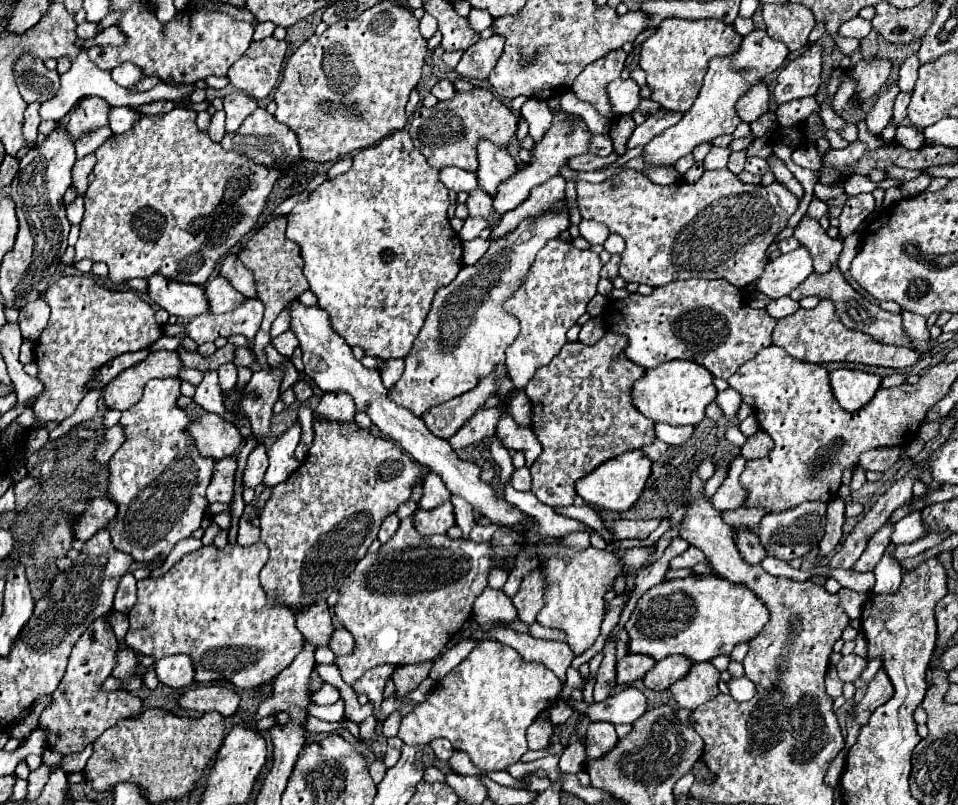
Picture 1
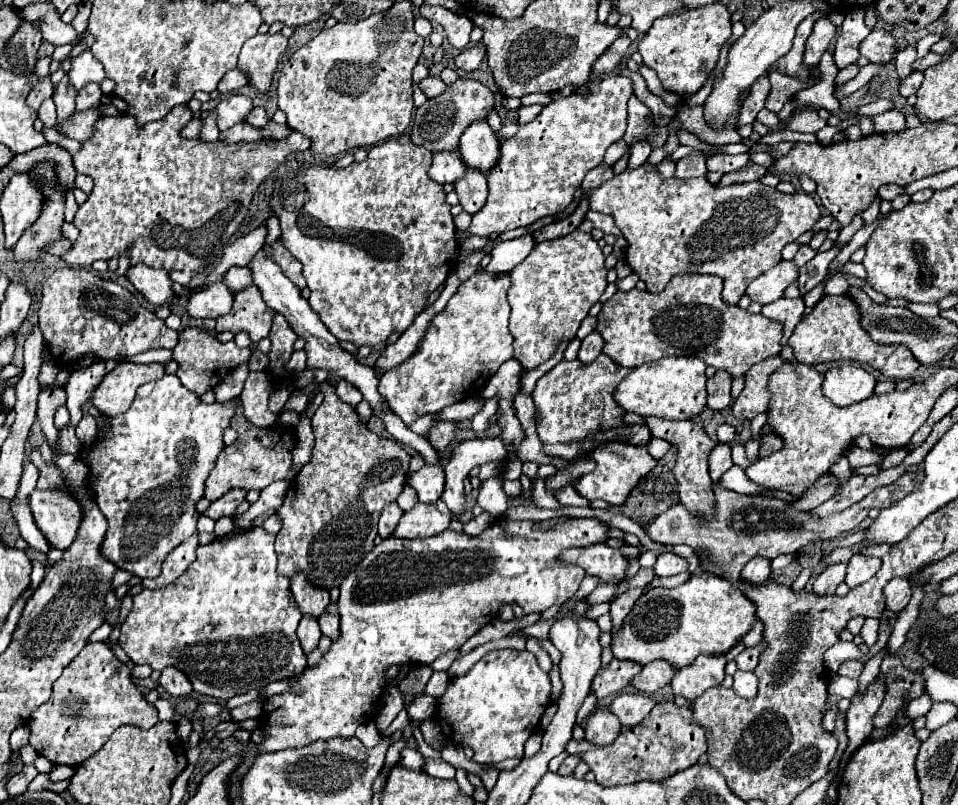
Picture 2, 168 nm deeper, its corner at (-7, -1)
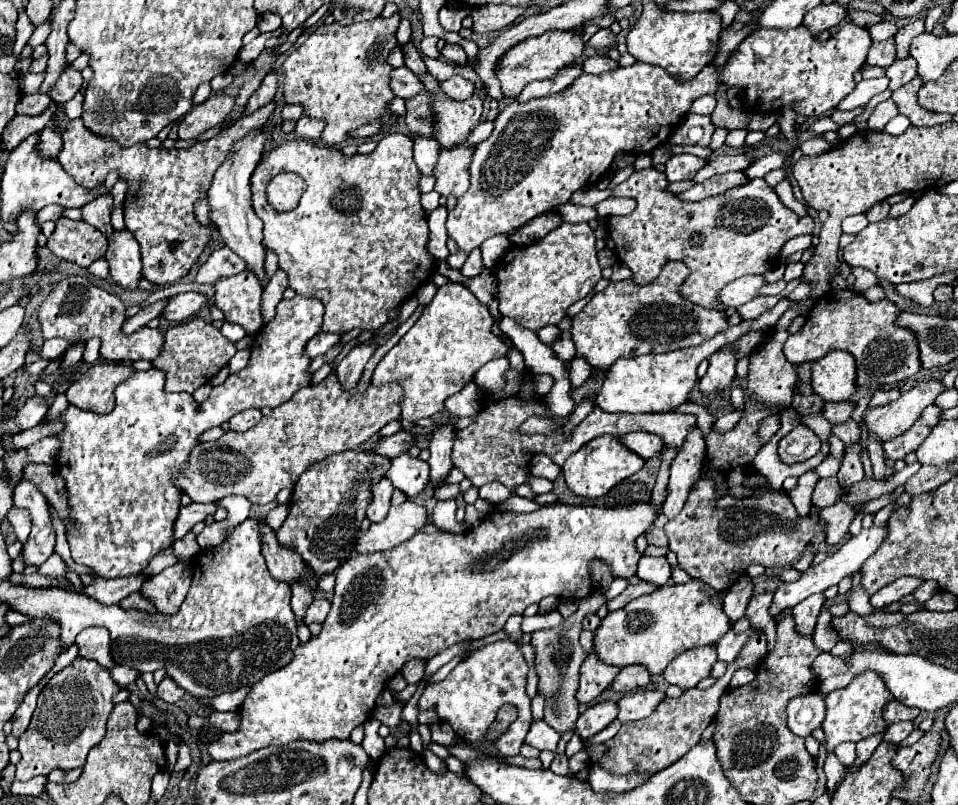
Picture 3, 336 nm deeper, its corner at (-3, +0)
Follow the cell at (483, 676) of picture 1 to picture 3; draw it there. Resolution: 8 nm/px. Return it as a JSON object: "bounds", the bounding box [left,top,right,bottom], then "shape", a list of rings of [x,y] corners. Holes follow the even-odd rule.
{"bounds":[421,639,533,757],"shape":[[[503,639],[503,641],[495,641],[491,645],[477,649],[475,653],[471,653],[447,675],[445,681],[425,687],[423,695],[421,695],[421,705],[435,705],[439,719],[443,723],[451,725],[455,735],[459,739],[469,741],[471,747],[477,751],[487,747],[485,739],[487,739],[489,727],[495,721],[495,715],[501,709],[501,705],[507,705],[507,703],[515,705],[517,719],[513,721],[513,725],[509,725],[509,729],[499,739],[495,739],[491,743],[491,747],[499,755],[511,757],[511,755],[519,755],[519,747],[523,745],[525,735],[529,733],[529,725],[533,723],[531,699],[525,691],[525,685],[527,685],[525,657],[513,641]]]}

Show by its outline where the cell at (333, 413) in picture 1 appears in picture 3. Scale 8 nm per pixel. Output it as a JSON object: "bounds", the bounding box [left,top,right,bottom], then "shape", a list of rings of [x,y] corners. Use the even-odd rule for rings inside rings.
{"bounds":[335,343,377,391],"shape":[[[365,343],[365,345],[355,345],[349,355],[339,363],[339,367],[335,369],[337,373],[337,379],[341,383],[343,389],[351,391],[357,387],[359,379],[361,379],[361,373],[369,361],[369,357],[375,353],[375,347],[377,343]]]}

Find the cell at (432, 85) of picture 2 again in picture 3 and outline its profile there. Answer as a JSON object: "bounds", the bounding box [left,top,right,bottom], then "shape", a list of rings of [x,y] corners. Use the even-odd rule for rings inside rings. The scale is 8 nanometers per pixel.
{"bounds":[391,67,425,99],"shape":[[[407,67],[395,69],[391,83],[393,83],[393,91],[397,93],[397,97],[403,97],[403,99],[415,97],[415,95],[419,95],[419,93],[425,91],[423,81],[417,79],[417,73],[413,73],[413,71],[407,69]]]}

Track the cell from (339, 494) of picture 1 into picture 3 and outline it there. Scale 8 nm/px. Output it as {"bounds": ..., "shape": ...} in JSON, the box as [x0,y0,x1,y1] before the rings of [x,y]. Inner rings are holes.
{"bounds":[277,449,391,577],"shape":[[[347,449],[343,453],[331,453],[323,461],[309,465],[309,469],[299,477],[299,481],[293,487],[293,495],[289,501],[289,515],[281,525],[281,529],[277,531],[279,545],[297,551],[317,577],[335,573],[339,565],[345,559],[349,559],[351,553],[355,551],[357,533],[361,531],[361,521],[365,519],[365,511],[373,499],[371,487],[385,477],[389,467],[391,467],[389,457],[379,455],[375,451],[353,451],[353,449]]]}

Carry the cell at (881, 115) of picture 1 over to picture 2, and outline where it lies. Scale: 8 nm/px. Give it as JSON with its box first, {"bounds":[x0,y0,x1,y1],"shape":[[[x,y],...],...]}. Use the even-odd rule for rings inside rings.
{"bounds":[895,44,917,80],"shape":[[[907,44],[903,50],[897,52],[895,64],[897,64],[899,80],[903,80],[903,78],[911,72],[911,64],[913,64],[915,60],[917,60],[917,48],[915,48],[915,44]]]}

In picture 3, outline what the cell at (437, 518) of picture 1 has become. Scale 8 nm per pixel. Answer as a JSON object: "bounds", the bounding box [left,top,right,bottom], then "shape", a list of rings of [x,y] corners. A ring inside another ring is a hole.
{"bounds":[357,501,429,553],"shape":[[[405,501],[403,505],[391,507],[389,515],[381,523],[373,523],[367,533],[357,537],[357,553],[387,551],[399,543],[405,543],[415,533],[429,523],[427,509],[415,505],[415,501]]]}

